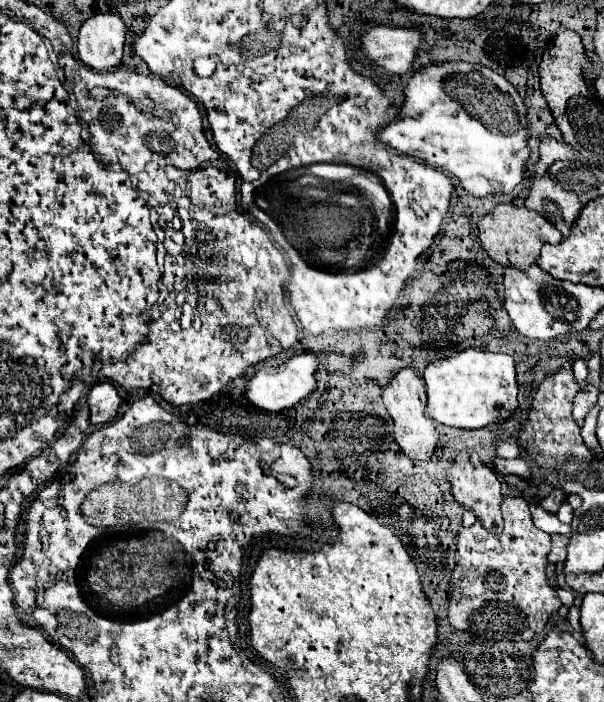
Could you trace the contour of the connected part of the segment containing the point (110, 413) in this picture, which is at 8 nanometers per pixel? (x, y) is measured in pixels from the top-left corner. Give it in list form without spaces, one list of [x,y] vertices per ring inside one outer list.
[[[108,381],[96,383],[88,395],[92,425],[114,421],[118,415],[120,403],[122,403],[122,399],[112,383],[108,383]]]

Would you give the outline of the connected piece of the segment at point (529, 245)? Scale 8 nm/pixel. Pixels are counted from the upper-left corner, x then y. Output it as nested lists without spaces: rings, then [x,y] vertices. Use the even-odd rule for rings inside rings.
[[[500,203],[494,211],[480,217],[478,231],[482,247],[496,263],[504,267],[516,267],[520,271],[526,271],[530,265],[536,263],[542,245],[558,245],[562,241],[560,231],[556,231],[540,213],[526,207],[516,207],[512,203]]]

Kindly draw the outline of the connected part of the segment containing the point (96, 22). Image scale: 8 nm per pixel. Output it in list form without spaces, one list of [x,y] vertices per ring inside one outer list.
[[[116,13],[86,19],[78,33],[78,57],[94,71],[112,71],[122,61],[126,27]]]

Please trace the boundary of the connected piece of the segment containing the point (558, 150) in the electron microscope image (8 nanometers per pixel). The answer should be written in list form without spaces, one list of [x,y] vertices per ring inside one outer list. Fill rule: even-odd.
[[[544,137],[540,141],[540,159],[536,163],[536,175],[544,175],[552,163],[556,161],[566,161],[566,159],[574,159],[574,153],[562,145],[560,141],[552,139],[552,137]]]

